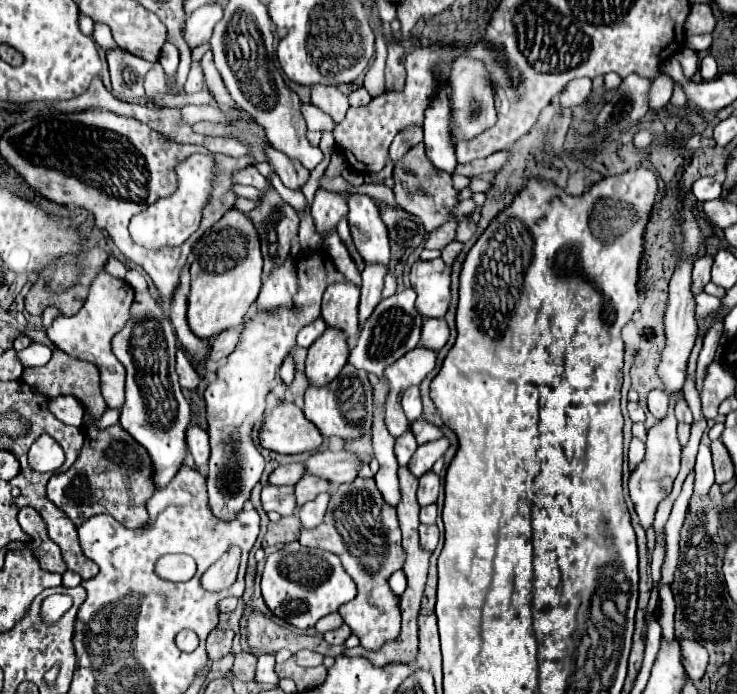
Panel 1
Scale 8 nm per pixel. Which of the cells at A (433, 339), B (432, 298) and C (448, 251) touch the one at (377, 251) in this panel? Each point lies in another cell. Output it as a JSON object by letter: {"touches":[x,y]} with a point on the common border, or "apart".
{"A":"apart","B":"apart","C":"apart"}

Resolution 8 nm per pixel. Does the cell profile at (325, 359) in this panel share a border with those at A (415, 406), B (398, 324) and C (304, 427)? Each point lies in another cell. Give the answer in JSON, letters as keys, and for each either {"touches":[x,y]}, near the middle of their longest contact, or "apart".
{"A":"apart","B":{"touches":[348,354]},"C":"apart"}

